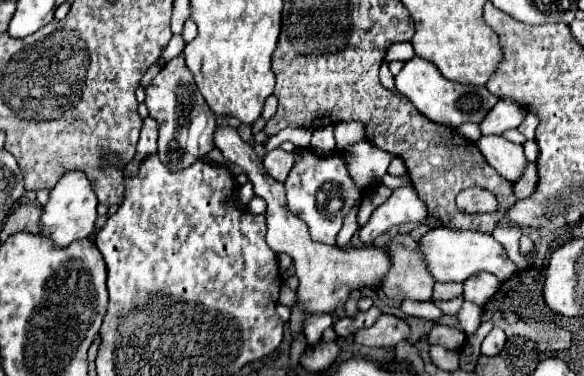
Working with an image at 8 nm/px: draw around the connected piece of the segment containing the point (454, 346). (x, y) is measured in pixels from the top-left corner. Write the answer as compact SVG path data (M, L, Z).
M433 326L429 332L429 344L439 344L447 350L461 350L465 346L467 336L451 326Z

